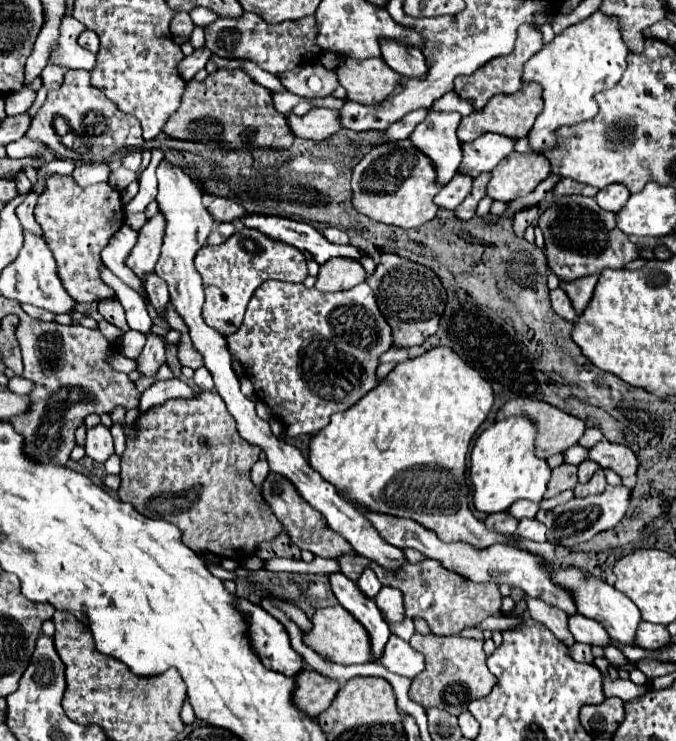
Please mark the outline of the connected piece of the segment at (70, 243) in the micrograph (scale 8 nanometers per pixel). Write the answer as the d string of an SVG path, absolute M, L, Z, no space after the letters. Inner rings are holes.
M52 174L46 178L44 192L38 196L34 216L44 230L44 240L58 262L58 274L70 296L76 302L98 302L112 298L112 288L100 278L100 252L122 226L124 206L120 192L114 190L108 182L80 188L72 176Z

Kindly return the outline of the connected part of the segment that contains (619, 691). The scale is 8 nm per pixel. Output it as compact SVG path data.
M604 678L604 694L606 696L618 696L624 702L630 702L632 698L642 696L644 690L646 690L646 686L638 686L632 680L612 680L612 678Z

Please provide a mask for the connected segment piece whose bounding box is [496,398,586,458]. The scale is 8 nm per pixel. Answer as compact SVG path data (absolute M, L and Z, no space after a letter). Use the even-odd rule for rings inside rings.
M512 398L504 404L496 416L496 420L504 420L514 414L534 416L534 422L540 424L540 434L536 438L536 454L540 458L548 458L552 454L566 452L572 448L582 434L586 432L586 422L562 412L560 408L532 398Z

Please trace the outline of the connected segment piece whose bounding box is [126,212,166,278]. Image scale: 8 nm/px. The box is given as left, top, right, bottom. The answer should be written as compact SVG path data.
M160 212L140 228L138 242L126 260L126 264L136 272L136 276L144 278L146 272L154 272L154 266L160 258L164 228L166 228L166 220L164 214Z

